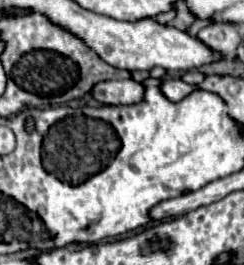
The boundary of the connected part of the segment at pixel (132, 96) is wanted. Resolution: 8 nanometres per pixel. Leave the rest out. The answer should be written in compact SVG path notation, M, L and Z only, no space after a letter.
M135 80L99 82L91 90L93 100L101 104L135 104L143 98L143 86Z

